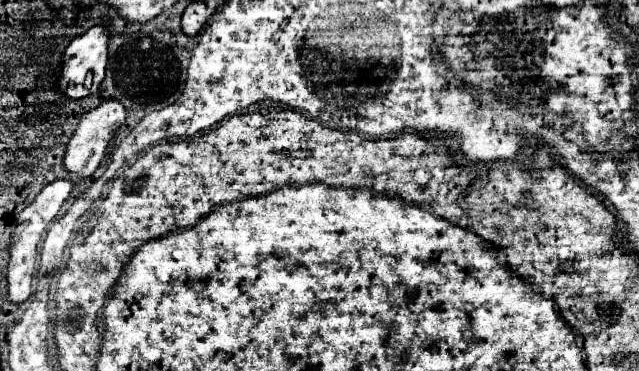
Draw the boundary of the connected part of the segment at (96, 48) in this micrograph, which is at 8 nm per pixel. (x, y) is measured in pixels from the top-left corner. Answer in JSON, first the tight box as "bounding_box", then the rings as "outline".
{"bounding_box":[56,27,108,99],"outline":[[[92,27],[84,35],[76,37],[70,41],[70,45],[64,51],[62,57],[62,67],[58,73],[56,87],[66,99],[82,99],[98,91],[102,79],[104,79],[104,69],[108,63],[108,31],[104,27]]]}

